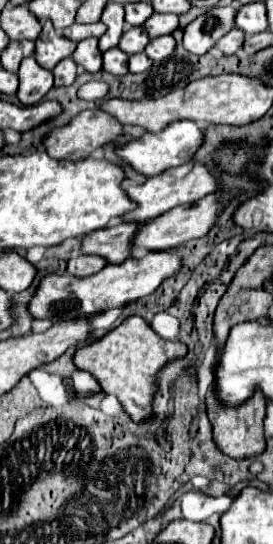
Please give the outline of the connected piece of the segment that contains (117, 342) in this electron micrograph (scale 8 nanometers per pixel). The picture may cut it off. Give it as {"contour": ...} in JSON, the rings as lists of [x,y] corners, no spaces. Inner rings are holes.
{"contour":[[[129,316],[103,338],[79,348],[73,362],[77,368],[91,372],[101,390],[113,394],[133,422],[143,422],[151,416],[151,396],[155,394],[153,380],[157,370],[161,370],[167,360],[183,356],[185,352],[187,346],[183,342],[163,340],[151,330],[151,326],[143,318]]]}

